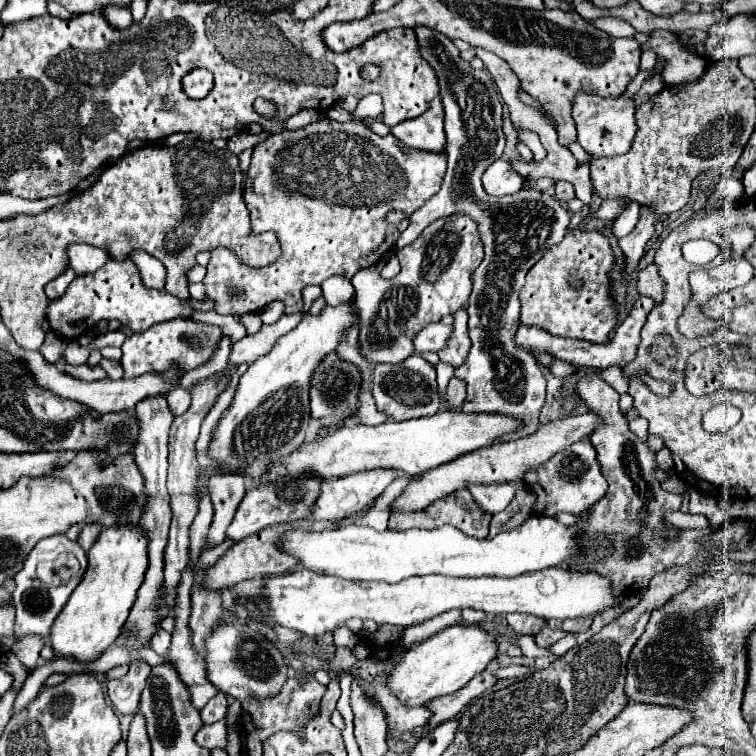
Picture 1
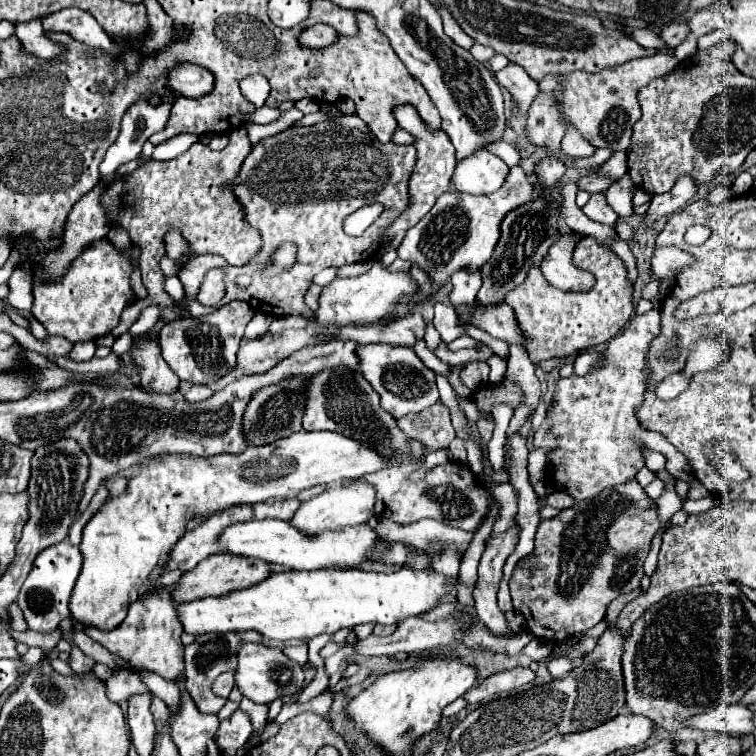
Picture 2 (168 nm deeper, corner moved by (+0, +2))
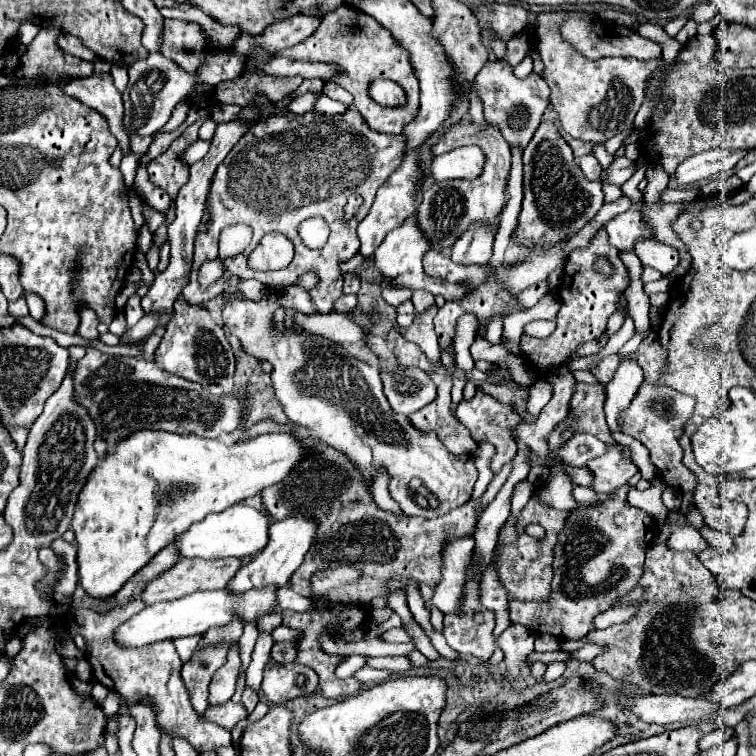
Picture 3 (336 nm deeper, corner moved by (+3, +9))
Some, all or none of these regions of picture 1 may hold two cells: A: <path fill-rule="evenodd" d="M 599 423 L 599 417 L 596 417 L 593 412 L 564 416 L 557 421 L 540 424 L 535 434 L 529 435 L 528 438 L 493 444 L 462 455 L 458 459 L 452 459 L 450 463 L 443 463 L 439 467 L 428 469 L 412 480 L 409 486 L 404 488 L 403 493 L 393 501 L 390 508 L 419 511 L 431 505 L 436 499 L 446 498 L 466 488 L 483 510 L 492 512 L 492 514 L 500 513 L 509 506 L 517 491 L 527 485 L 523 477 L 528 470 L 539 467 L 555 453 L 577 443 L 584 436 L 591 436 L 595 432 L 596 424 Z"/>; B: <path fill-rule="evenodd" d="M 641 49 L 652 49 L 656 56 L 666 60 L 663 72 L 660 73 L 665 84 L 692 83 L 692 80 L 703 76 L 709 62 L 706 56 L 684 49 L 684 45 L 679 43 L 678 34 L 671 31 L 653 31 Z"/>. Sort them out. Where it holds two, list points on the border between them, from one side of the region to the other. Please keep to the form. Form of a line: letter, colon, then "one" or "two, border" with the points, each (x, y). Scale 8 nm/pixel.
A: two, border (522, 480), (509, 480), (500, 483), (470, 482), (466, 487)
B: one

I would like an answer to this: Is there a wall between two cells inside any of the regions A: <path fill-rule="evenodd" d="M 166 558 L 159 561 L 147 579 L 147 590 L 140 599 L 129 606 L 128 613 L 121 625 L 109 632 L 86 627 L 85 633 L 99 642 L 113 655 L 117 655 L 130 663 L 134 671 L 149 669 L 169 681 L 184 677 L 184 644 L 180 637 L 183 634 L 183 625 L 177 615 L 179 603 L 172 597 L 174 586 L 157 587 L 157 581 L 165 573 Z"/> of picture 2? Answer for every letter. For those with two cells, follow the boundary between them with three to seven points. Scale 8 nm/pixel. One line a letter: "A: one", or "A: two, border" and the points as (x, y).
A: one

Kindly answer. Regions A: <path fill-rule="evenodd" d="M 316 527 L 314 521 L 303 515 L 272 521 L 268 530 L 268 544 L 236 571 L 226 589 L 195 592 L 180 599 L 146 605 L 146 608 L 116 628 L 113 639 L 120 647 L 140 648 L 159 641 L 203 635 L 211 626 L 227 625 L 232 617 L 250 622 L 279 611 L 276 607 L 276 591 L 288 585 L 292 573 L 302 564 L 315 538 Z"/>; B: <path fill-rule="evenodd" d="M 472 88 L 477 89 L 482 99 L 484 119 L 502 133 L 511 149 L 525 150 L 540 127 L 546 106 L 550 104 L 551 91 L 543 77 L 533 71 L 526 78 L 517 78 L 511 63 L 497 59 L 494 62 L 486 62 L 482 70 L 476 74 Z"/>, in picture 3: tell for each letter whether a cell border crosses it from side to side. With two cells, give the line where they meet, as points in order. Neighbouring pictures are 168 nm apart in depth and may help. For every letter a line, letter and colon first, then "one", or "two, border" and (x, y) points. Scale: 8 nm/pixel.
A: two, border (277, 588), (270, 585), (261, 589), (251, 588), (242, 593), (225, 590)
B: one

